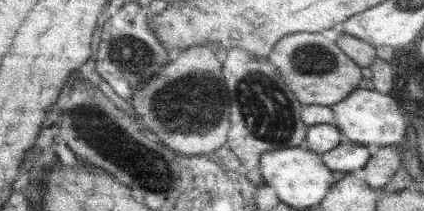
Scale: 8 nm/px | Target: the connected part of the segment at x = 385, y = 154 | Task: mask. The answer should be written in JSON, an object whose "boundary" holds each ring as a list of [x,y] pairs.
{"boundary":[[[400,145],[394,147],[382,147],[378,149],[374,155],[370,155],[370,159],[366,161],[366,165],[362,169],[352,171],[350,175],[358,181],[362,181],[364,185],[372,187],[374,191],[380,191],[380,187],[384,187],[398,169],[402,169],[402,153],[400,153]]]}

